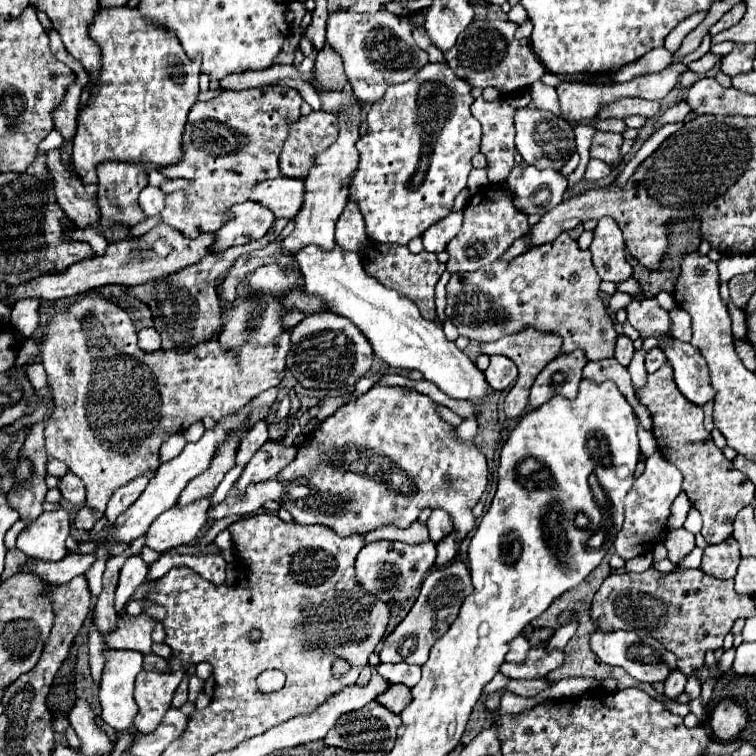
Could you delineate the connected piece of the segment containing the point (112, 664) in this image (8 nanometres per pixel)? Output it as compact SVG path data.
M105 649L105 669L101 679L101 707L103 721L117 731L125 731L133 725L137 705L133 699L135 675L129 663L135 663L139 651L117 651Z

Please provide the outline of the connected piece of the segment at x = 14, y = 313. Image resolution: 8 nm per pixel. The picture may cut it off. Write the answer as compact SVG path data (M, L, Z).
M25 299L11 307L11 325L17 327L25 339L31 337L39 325L39 315L37 315L39 303L41 301L37 299Z

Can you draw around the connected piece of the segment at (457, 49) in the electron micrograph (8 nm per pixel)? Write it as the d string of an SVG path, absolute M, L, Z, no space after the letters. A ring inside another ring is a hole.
M473 21L465 31L459 33L459 39L451 51L445 53L447 65L459 79L465 79L471 87L495 87L503 95L513 91L529 89L535 81L545 75L545 67L539 63L527 39L515 39L517 23L511 21Z

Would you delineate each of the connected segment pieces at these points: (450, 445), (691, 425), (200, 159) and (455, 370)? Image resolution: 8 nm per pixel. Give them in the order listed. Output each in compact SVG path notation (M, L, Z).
M375 385L365 395L339 407L309 435L313 435L311 441L299 447L295 461L275 479L251 485L245 495L237 495L237 491L231 489L223 503L209 509L207 517L223 519L229 515L249 515L263 507L265 501L273 499L295 517L295 523L319 523L331 527L341 537L351 533L365 535L367 531L375 531L385 525L405 529L417 521L425 507L447 511L455 521L459 541L475 527L471 509L487 487L487 461L473 443L455 441L453 427L435 413L435 403L427 395L405 391L401 387Z
M669 363L659 367L655 373L649 373L645 387L641 387L635 397L651 411L653 435L659 451L683 473L683 491L687 493L691 505L703 515L701 535L709 545L721 543L731 535L737 511L755 501L755 485L737 471L729 459L725 459L719 447L715 447L711 433L703 427L703 409L679 395Z
M259 87L259 89L243 89L243 91L223 91L211 101L197 101L189 113L187 127L183 133L185 157L173 167L157 167L169 179L183 177L190 181L197 178L215 177L217 171L235 171L251 177L253 181L265 181L279 175L279 155L283 143L289 135L289 127L299 121L299 107L303 97L293 87Z
M303 247L297 255L299 269L305 277L305 291L319 297L331 313L351 319L359 331L369 339L379 359L395 369L417 369L423 379L435 383L445 395L465 399L473 405L485 403L489 397L489 383L481 369L449 341L441 325L421 317L415 303L403 299L397 291L383 287L371 277L361 263L361 257L351 251L319 251L319 247Z

